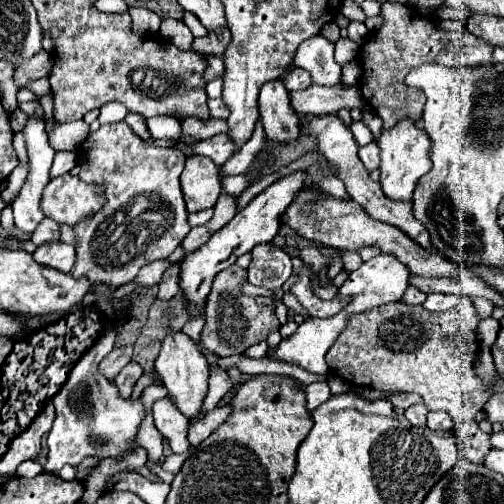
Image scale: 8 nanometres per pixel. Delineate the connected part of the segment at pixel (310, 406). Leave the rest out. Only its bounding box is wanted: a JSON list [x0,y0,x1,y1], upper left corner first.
[304,382,330,410]

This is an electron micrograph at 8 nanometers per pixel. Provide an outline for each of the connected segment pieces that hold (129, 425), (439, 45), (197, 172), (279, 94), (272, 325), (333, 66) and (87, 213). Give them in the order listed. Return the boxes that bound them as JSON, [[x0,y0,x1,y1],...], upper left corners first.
[[44,324,146,475],[360,2,492,128],[180,156,220,212],[260,80,300,142],[200,264,280,356],[294,34,342,86],[42,174,104,228]]

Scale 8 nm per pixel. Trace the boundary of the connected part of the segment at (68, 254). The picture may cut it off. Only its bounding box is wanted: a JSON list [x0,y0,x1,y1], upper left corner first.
[32,242,76,274]

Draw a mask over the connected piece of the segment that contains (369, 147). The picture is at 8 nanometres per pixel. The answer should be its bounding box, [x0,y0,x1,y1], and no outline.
[358,140,380,170]

